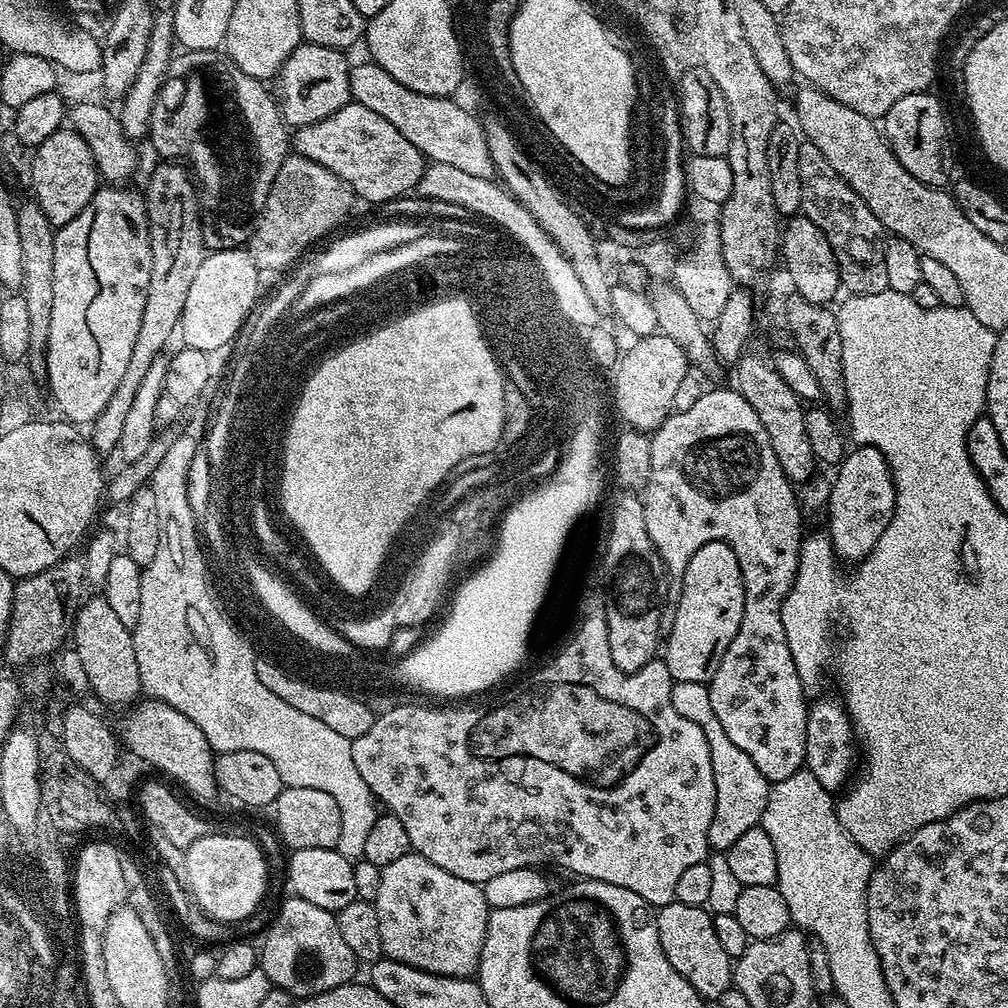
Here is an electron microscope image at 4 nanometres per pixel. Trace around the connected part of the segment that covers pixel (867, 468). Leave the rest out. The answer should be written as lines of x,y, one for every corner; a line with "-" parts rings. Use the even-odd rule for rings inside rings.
856,446
853,449
840,461
836,476
831,477
826,531
841,561
859,562
872,553
878,538
882,538
882,530
890,522
896,505
896,487
886,458
877,448

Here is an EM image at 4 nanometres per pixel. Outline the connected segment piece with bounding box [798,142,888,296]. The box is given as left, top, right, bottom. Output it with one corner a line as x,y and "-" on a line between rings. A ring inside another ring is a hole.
804,142
798,150
798,174
802,177
802,202
800,212
826,234
830,250
834,250
836,265
840,271
840,287
853,296
882,294
888,291
886,282
886,233
882,222
874,218
874,210
862,202
862,198
822,158
818,146

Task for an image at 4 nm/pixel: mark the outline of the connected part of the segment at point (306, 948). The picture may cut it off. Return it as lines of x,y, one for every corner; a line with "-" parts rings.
289,895
287,899
263,933
264,948
262,944
258,952
259,967
264,970
271,987
286,990
294,998
307,998
349,983
355,977
352,975
356,972
358,961
354,950
350,950
342,939
335,915
322,910
322,906
314,906
314,902
306,902
300,896

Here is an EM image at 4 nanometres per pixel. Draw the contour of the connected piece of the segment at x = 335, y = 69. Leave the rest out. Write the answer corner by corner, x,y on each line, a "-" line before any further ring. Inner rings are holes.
301,42
286,58
278,73
280,92
278,103
282,109
285,125
293,129
301,128
307,124
318,122
352,100
350,86
350,61
339,48
318,46

